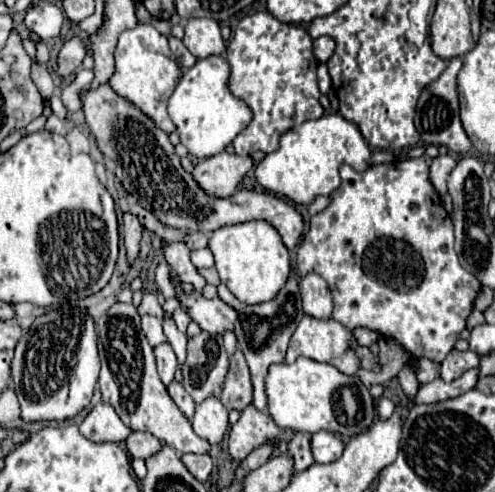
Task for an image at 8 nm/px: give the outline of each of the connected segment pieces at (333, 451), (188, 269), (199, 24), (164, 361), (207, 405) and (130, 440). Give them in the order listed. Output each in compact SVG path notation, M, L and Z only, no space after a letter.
M317 431L311 435L311 451L315 463L333 463L343 453L343 441L327 431Z
M169 243L165 249L165 259L169 265L169 277L171 281L189 281L195 285L197 291L203 291L205 279L199 273L199 269L191 263L191 251L183 243Z
M191 19L191 21L187 21L183 43L197 59L225 53L225 41L221 37L217 21L213 21L213 19Z
M167 343L157 345L155 347L155 357L157 357L157 371L159 371L159 377L161 377L161 383L169 385L173 381L175 367L177 367L175 353L173 353L171 345L167 345Z
M209 397L207 401L203 401L203 405L197 405L191 425L201 439L209 441L211 445L219 445L229 431L227 409L217 397Z
M131 433L127 437L127 449L131 453L131 457L135 459L147 459L155 453L159 453L163 447L163 443L159 439L155 439L151 433Z

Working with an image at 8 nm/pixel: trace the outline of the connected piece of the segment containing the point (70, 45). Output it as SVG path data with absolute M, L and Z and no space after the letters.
M73 37L71 41L65 41L65 45L61 47L59 51L59 57L57 57L57 77L65 79L69 77L83 61L87 49L85 49L85 43L79 39L79 37Z

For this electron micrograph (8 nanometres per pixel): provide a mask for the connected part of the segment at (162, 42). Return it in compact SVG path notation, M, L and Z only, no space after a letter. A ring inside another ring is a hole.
M139 23L135 29L123 31L119 35L119 43L115 49L115 75L109 85L117 95L131 101L143 115L147 115L159 129L165 133L175 131L175 123L167 113L167 101L179 83L181 67L175 55L169 51L167 37L163 37L153 25Z

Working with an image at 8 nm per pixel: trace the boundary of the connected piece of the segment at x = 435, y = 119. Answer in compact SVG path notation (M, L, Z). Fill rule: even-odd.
M455 57L449 61L447 69L439 77L439 81L433 81L427 89L423 89L419 103L417 103L417 113L415 113L415 127L425 143L431 145L445 145L453 153L467 153L471 149L471 141L467 133L461 127L459 121L459 101L457 101L457 73L463 67L463 59Z

